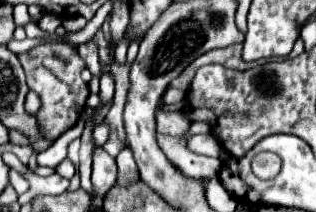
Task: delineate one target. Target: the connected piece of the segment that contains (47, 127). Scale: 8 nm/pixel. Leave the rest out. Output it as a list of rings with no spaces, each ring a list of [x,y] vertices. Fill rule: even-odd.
[[[41,44],[33,48],[31,52],[21,54],[21,64],[25,68],[29,88],[39,94],[41,104],[43,104],[41,110],[37,112],[39,132],[47,140],[57,140],[63,132],[71,130],[77,124],[81,112],[85,110],[87,84],[81,80],[81,70],[85,68],[85,62],[69,44]],[[49,72],[53,72],[59,80],[53,80]]]

